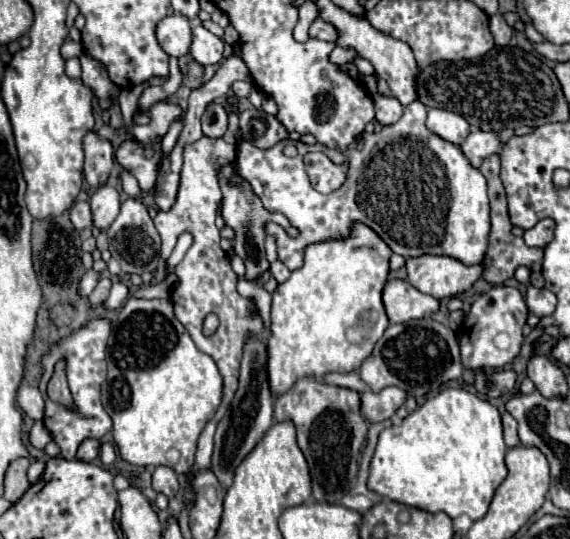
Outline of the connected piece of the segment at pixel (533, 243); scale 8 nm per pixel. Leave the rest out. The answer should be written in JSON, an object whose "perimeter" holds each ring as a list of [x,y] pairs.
{"perimeter":[[[541,219],[535,227],[527,229],[523,239],[529,247],[545,247],[553,239],[553,219]]]}

